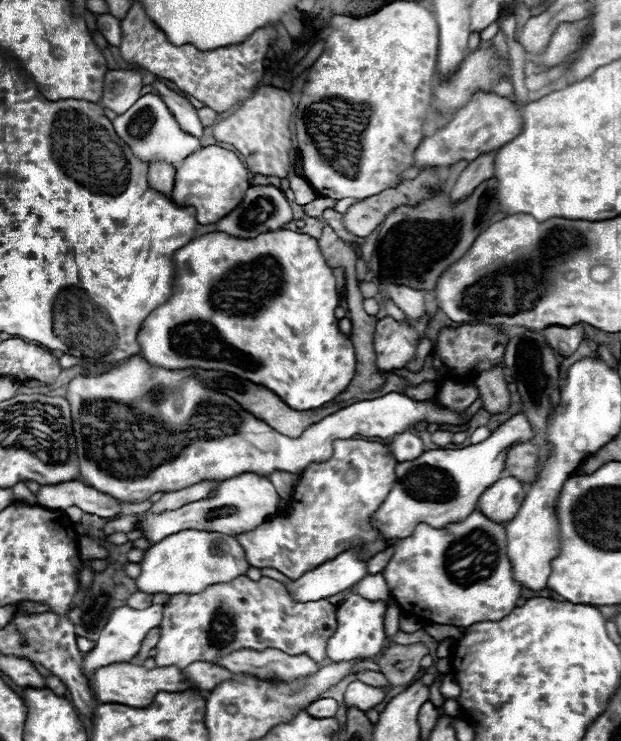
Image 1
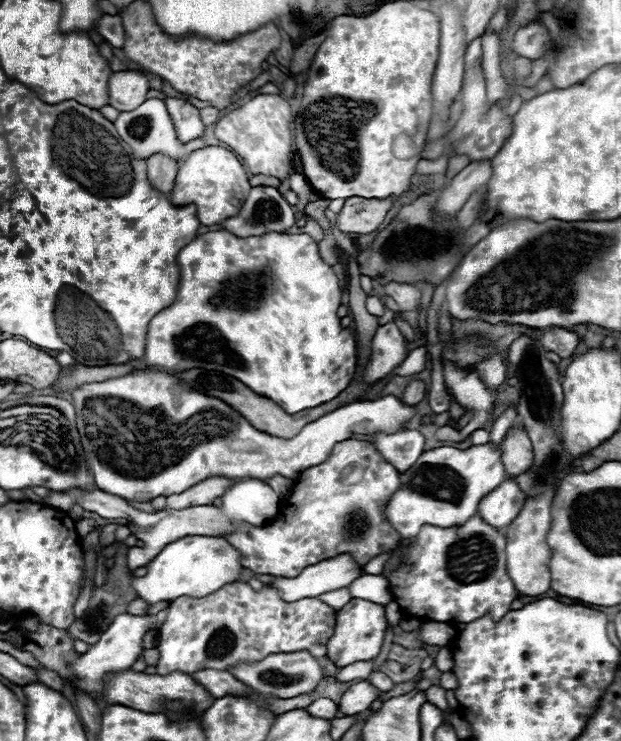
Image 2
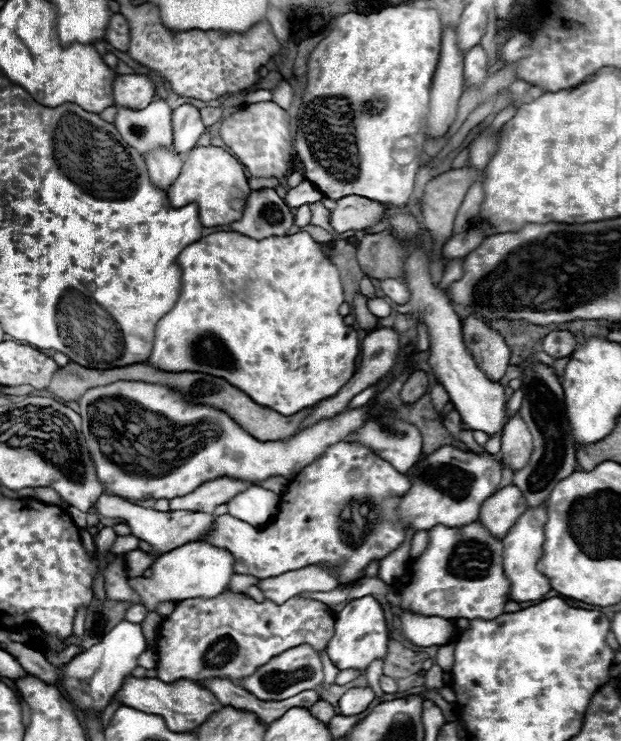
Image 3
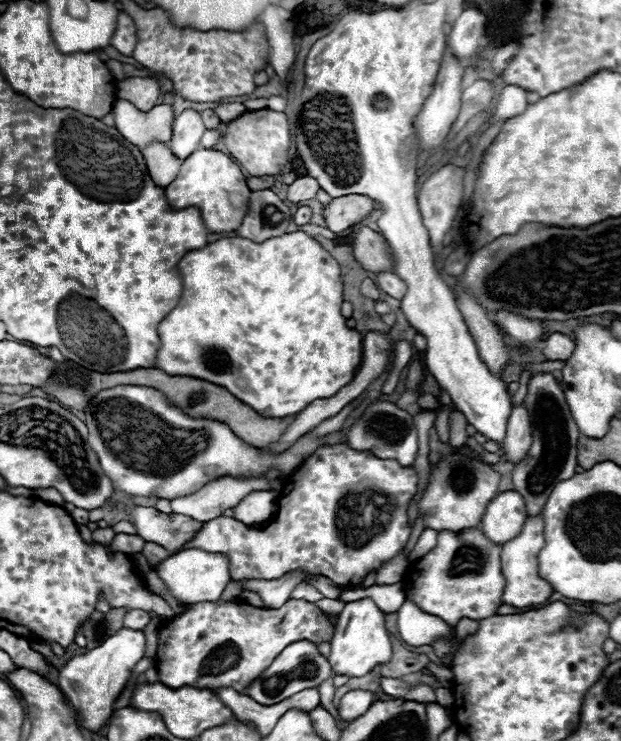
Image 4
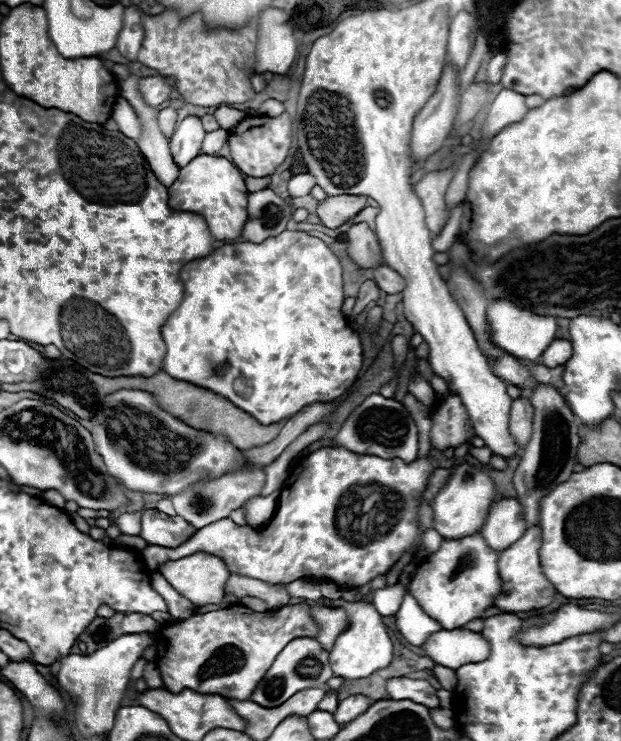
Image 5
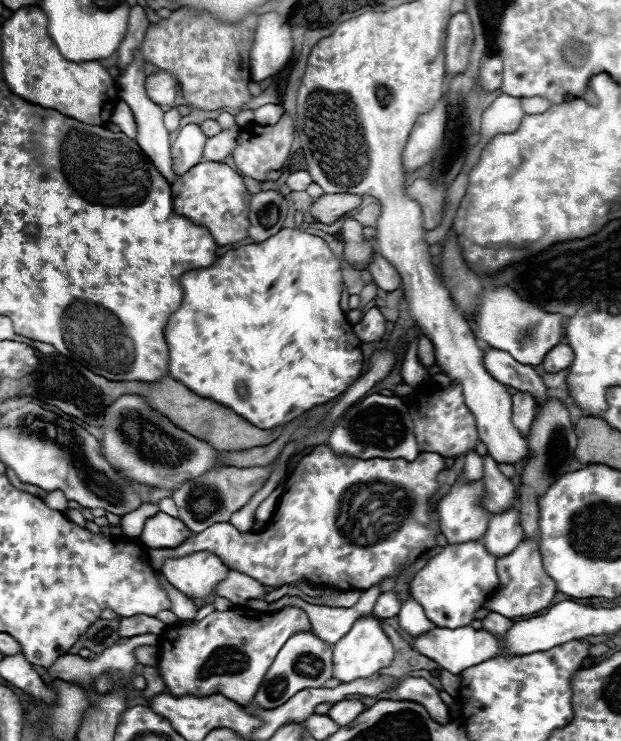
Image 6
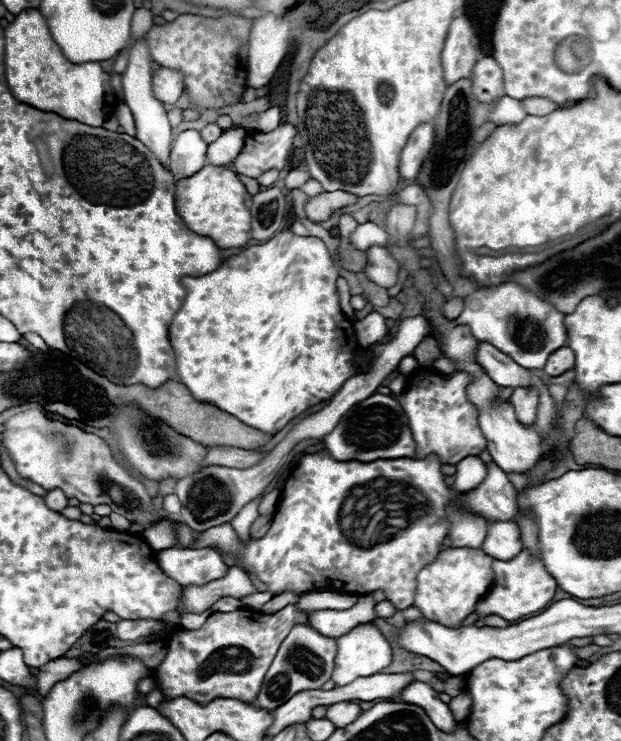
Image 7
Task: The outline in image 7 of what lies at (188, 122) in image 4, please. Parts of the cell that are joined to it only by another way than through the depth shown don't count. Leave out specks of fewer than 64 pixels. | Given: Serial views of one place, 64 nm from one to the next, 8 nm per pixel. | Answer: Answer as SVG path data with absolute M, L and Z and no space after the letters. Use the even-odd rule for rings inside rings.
M184 130L176 136L170 152L170 170L176 180L192 176L206 164L206 146L198 130Z

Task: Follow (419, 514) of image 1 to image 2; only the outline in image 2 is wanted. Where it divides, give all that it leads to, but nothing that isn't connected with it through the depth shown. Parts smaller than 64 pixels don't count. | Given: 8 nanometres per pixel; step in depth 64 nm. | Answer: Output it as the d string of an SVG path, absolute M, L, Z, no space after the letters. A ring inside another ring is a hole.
M502 442L500 446L478 444L468 450L440 446L424 452L406 472L400 472L404 488L398 488L386 506L386 520L404 538L414 538L420 526L460 526L478 512L478 502L484 492L492 492L504 480Z

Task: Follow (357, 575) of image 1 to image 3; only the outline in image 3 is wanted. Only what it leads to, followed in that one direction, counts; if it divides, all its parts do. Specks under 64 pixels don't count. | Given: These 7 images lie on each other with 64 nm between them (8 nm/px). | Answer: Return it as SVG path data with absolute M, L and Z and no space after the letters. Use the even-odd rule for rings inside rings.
M306 566L284 576L274 576L262 580L258 586L266 598L282 604L290 598L296 598L300 592L330 592L342 582L330 574L326 566Z

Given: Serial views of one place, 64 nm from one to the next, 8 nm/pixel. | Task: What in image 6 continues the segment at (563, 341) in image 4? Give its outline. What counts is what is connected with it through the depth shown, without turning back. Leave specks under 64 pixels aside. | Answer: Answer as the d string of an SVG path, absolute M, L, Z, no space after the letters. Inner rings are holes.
M556 344L556 348L552 348L542 362L542 368L546 372L560 372L564 368L568 368L574 360L574 352L568 344Z

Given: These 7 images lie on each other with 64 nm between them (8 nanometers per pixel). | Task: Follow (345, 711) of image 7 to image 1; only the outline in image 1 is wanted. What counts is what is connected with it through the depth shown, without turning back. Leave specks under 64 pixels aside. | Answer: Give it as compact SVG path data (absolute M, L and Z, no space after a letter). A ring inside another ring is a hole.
M352 682L348 684L346 688L346 694L344 694L344 704L346 706L356 706L360 710L370 710L374 708L376 704L380 704L388 694L388 688L382 688L382 686L370 686L370 684L364 684L364 682Z

